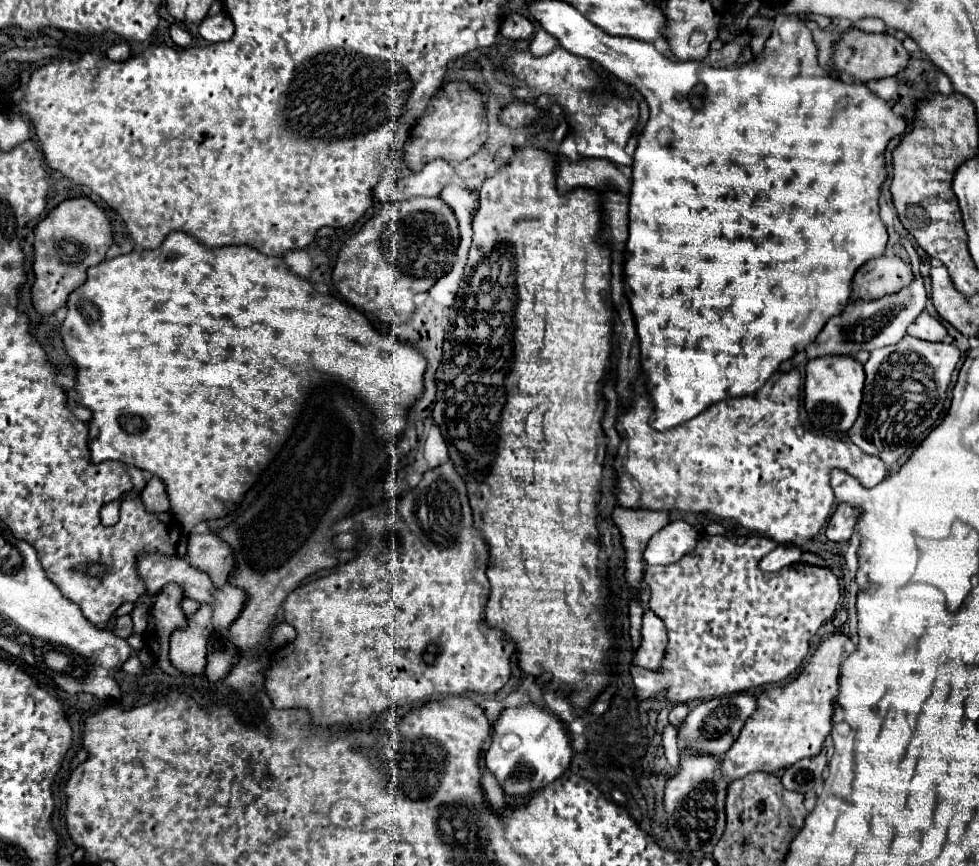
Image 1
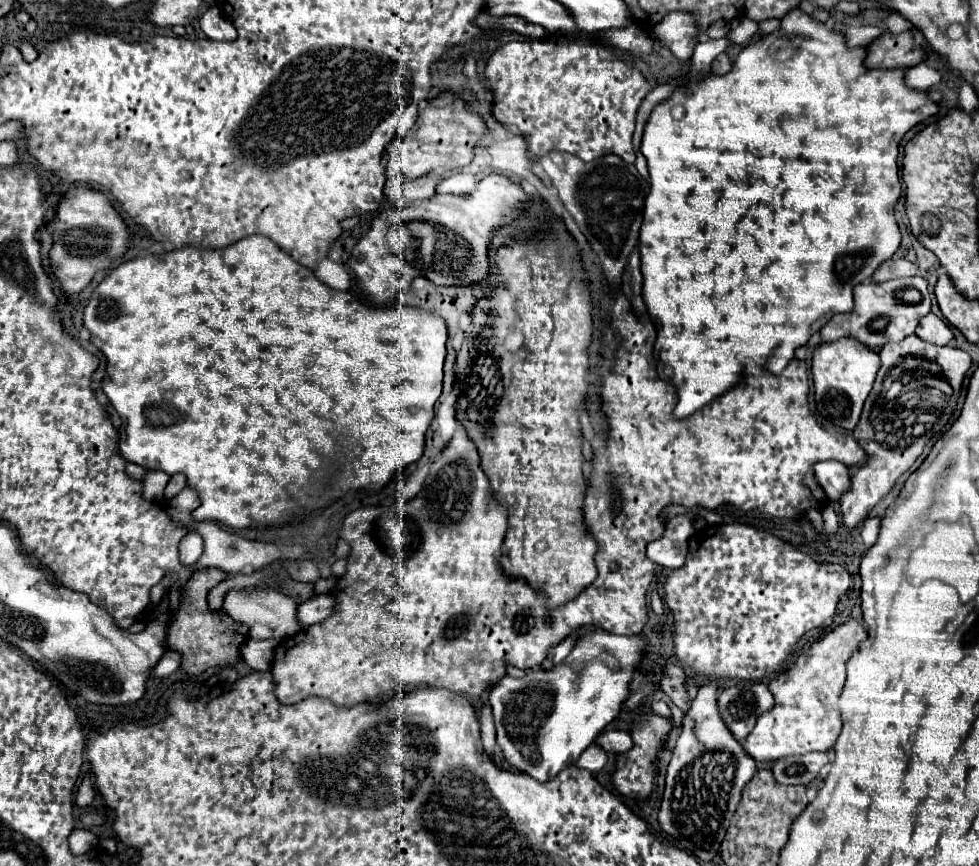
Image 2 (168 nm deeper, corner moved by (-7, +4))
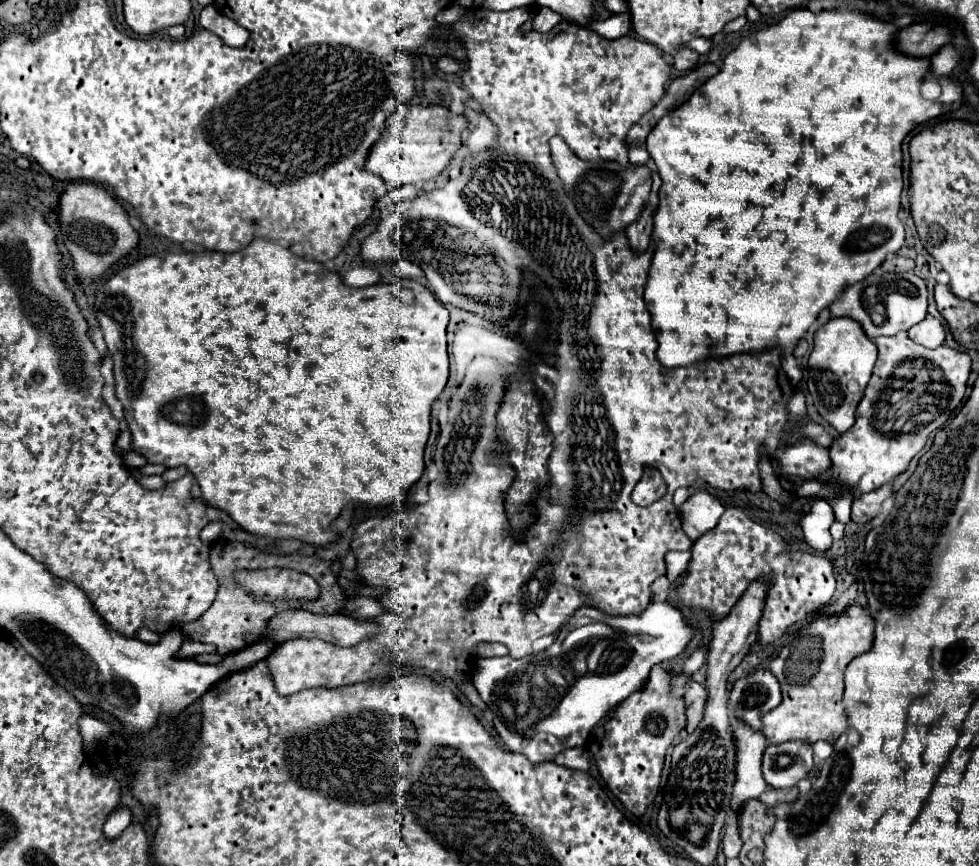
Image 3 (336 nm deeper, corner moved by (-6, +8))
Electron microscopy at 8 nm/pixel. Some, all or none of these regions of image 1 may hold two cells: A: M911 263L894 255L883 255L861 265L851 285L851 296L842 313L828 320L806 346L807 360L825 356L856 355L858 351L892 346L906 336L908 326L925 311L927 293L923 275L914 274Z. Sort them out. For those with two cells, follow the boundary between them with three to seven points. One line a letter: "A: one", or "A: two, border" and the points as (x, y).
A: two, border (915, 274), (908, 284), (896, 292), (880, 296), (876, 299), (857, 298), (850, 300)

